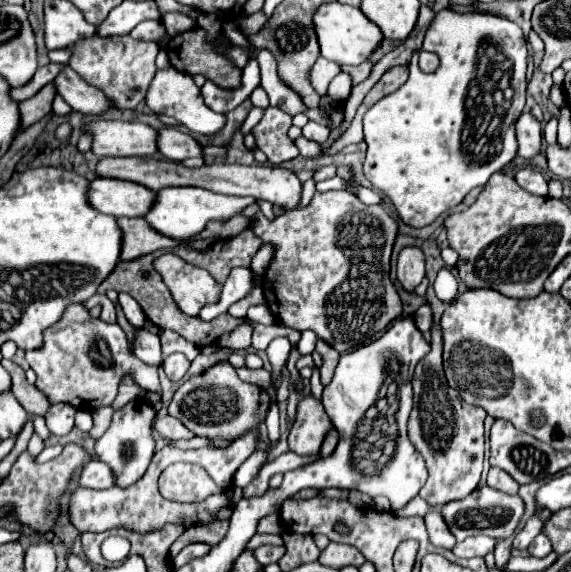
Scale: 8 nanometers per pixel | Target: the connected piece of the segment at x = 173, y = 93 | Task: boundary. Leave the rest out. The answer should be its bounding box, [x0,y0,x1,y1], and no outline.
[146,68,226,134]

